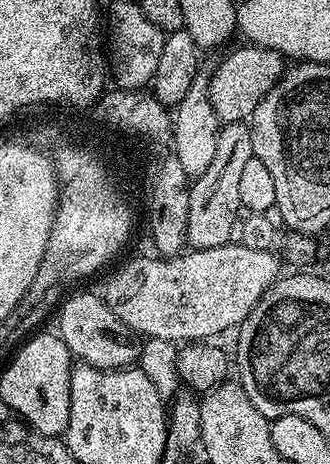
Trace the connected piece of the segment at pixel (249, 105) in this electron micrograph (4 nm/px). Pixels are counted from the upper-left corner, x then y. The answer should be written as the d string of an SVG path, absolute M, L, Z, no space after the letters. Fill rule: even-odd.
M241 44L238 50L231 51L214 70L211 70L209 77L209 99L211 100L211 108L215 108L215 116L218 123L249 122L259 108L263 96L267 96L267 92L271 92L271 88L281 79L286 69L286 59L279 52L275 52L271 48Z

